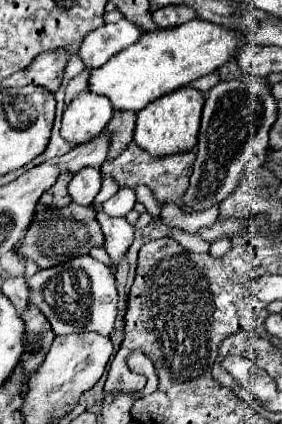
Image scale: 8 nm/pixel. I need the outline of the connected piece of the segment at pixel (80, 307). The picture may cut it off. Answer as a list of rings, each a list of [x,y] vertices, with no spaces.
[[[91,256],[73,258],[65,264],[39,270],[25,282],[29,286],[31,304],[35,304],[45,314],[57,336],[71,332],[97,332],[105,336],[111,334],[117,314],[117,290],[115,278],[99,260]]]

